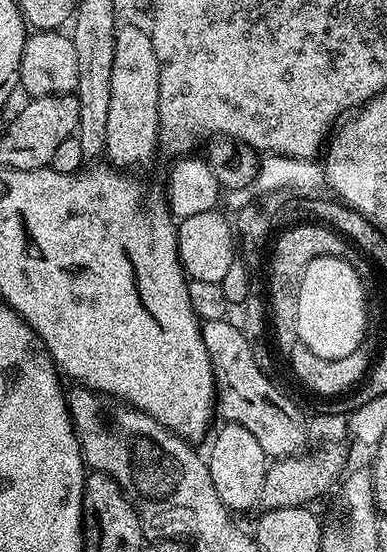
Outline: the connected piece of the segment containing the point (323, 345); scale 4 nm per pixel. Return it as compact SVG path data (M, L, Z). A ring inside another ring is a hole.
M321 256L309 262L297 297L297 333L300 344L317 353L317 357L349 357L369 331L367 295L353 265L348 262L337 256Z

